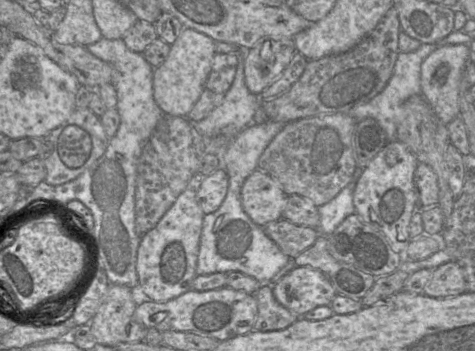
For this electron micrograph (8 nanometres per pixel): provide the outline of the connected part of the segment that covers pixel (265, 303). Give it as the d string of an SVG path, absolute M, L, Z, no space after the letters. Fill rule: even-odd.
M261 284L254 296L258 304L258 314L254 324L256 331L282 330L299 318L276 300L271 284Z

